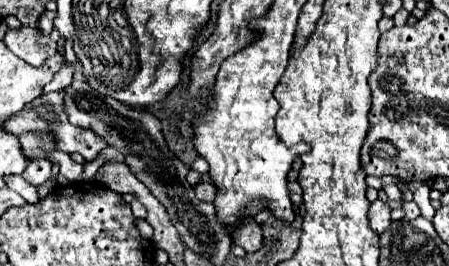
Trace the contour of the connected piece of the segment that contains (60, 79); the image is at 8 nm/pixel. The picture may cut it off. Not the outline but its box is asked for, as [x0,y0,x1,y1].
[42,62,74,94]

